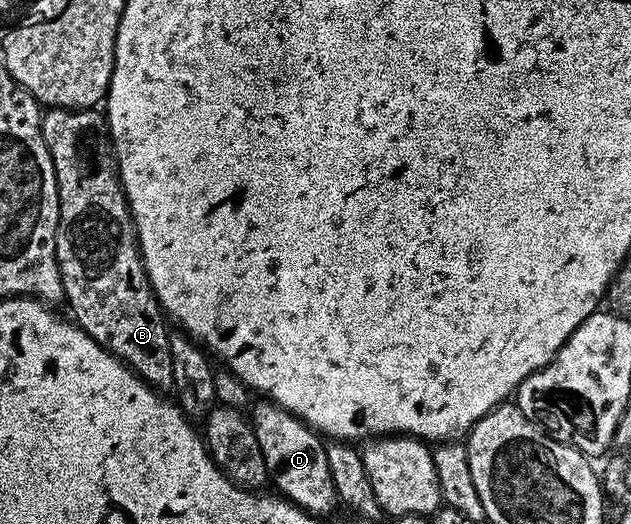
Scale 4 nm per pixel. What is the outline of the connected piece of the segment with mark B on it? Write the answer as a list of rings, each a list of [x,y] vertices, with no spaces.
[[[47,108],[42,113],[41,123],[43,126],[43,137],[45,146],[53,158],[53,170],[57,178],[57,190],[59,191],[59,221],[57,222],[57,238],[55,239],[55,253],[57,254],[57,266],[61,270],[61,282],[63,283],[63,300],[65,304],[71,307],[70,315],[74,323],[78,324],[93,342],[97,342],[109,354],[113,354],[122,364],[132,368],[146,384],[151,385],[156,390],[169,390],[175,388],[173,382],[173,354],[169,350],[169,338],[171,332],[168,317],[160,306],[158,298],[155,297],[155,291],[147,281],[147,272],[143,268],[143,259],[139,253],[139,240],[135,236],[135,223],[131,217],[131,208],[127,205],[127,196],[123,193],[123,184],[119,181],[119,170],[115,167],[115,158],[109,133],[107,131],[107,117],[102,111],[95,108]]]

